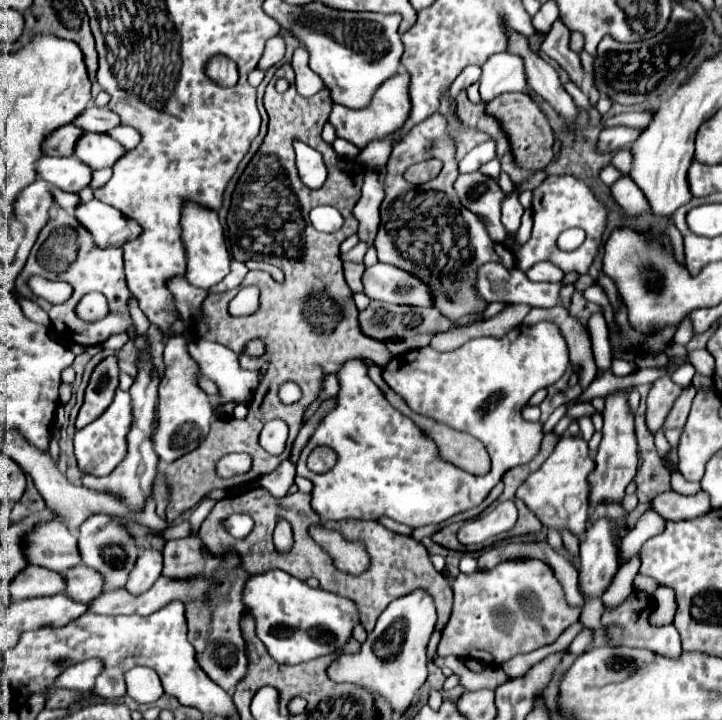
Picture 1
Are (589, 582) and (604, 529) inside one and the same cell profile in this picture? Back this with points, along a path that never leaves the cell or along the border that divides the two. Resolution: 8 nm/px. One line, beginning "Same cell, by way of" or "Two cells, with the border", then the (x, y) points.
Same cell, by way of (601, 560)

